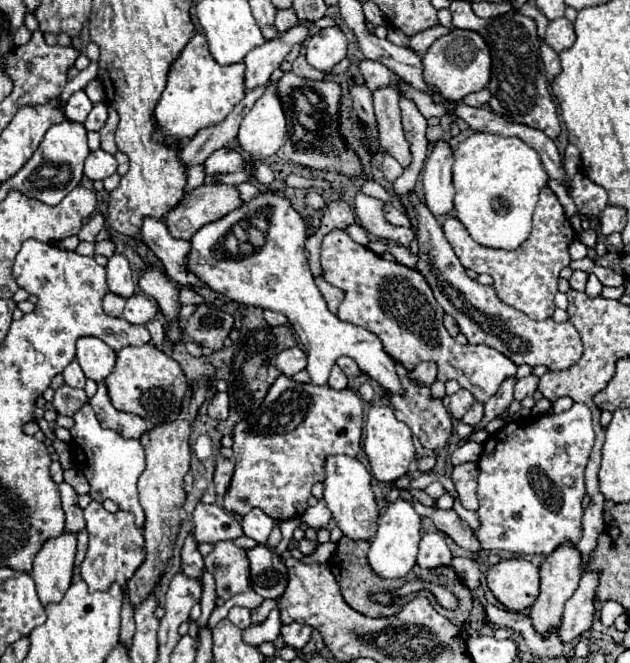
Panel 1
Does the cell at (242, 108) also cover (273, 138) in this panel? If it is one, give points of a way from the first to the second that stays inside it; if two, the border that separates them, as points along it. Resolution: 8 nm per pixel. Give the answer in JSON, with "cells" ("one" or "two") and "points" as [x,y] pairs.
{"cells":"two","points":[[236,139],[241,120],[251,111],[255,102],[263,96],[269,84]]}

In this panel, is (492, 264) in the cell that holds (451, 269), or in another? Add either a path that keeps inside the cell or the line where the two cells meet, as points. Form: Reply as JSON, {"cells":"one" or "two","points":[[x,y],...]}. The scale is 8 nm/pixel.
{"cells":"two","points":[[441,222],[445,238],[447,238],[457,258],[459,258],[461,264],[466,269]]}

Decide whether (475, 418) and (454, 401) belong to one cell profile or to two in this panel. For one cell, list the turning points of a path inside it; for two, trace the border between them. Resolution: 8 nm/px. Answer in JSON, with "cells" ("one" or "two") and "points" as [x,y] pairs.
{"cells":"two","points":[[462,421],[463,416],[469,411],[469,408],[471,408],[471,406],[473,406],[473,404],[476,401]]}

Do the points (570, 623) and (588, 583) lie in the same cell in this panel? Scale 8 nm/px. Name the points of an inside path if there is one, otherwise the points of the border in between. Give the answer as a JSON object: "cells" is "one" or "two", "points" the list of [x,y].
{"cells":"one","points":[[572,603]]}

